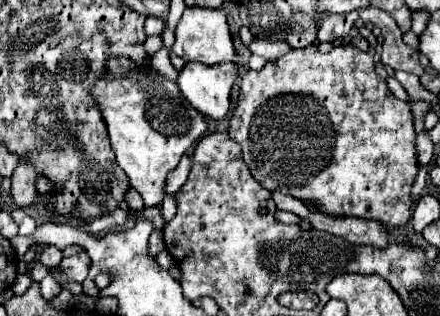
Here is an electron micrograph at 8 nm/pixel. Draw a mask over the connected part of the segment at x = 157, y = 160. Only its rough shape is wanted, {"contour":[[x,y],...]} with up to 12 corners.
{"contour":[[115,57],[91,93],[145,205],[205,135],[177,83]]}

